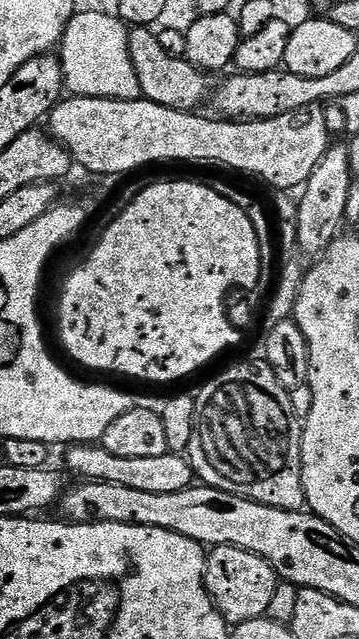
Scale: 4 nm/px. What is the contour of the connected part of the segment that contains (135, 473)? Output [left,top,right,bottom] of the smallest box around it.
[65,443,194,495]

